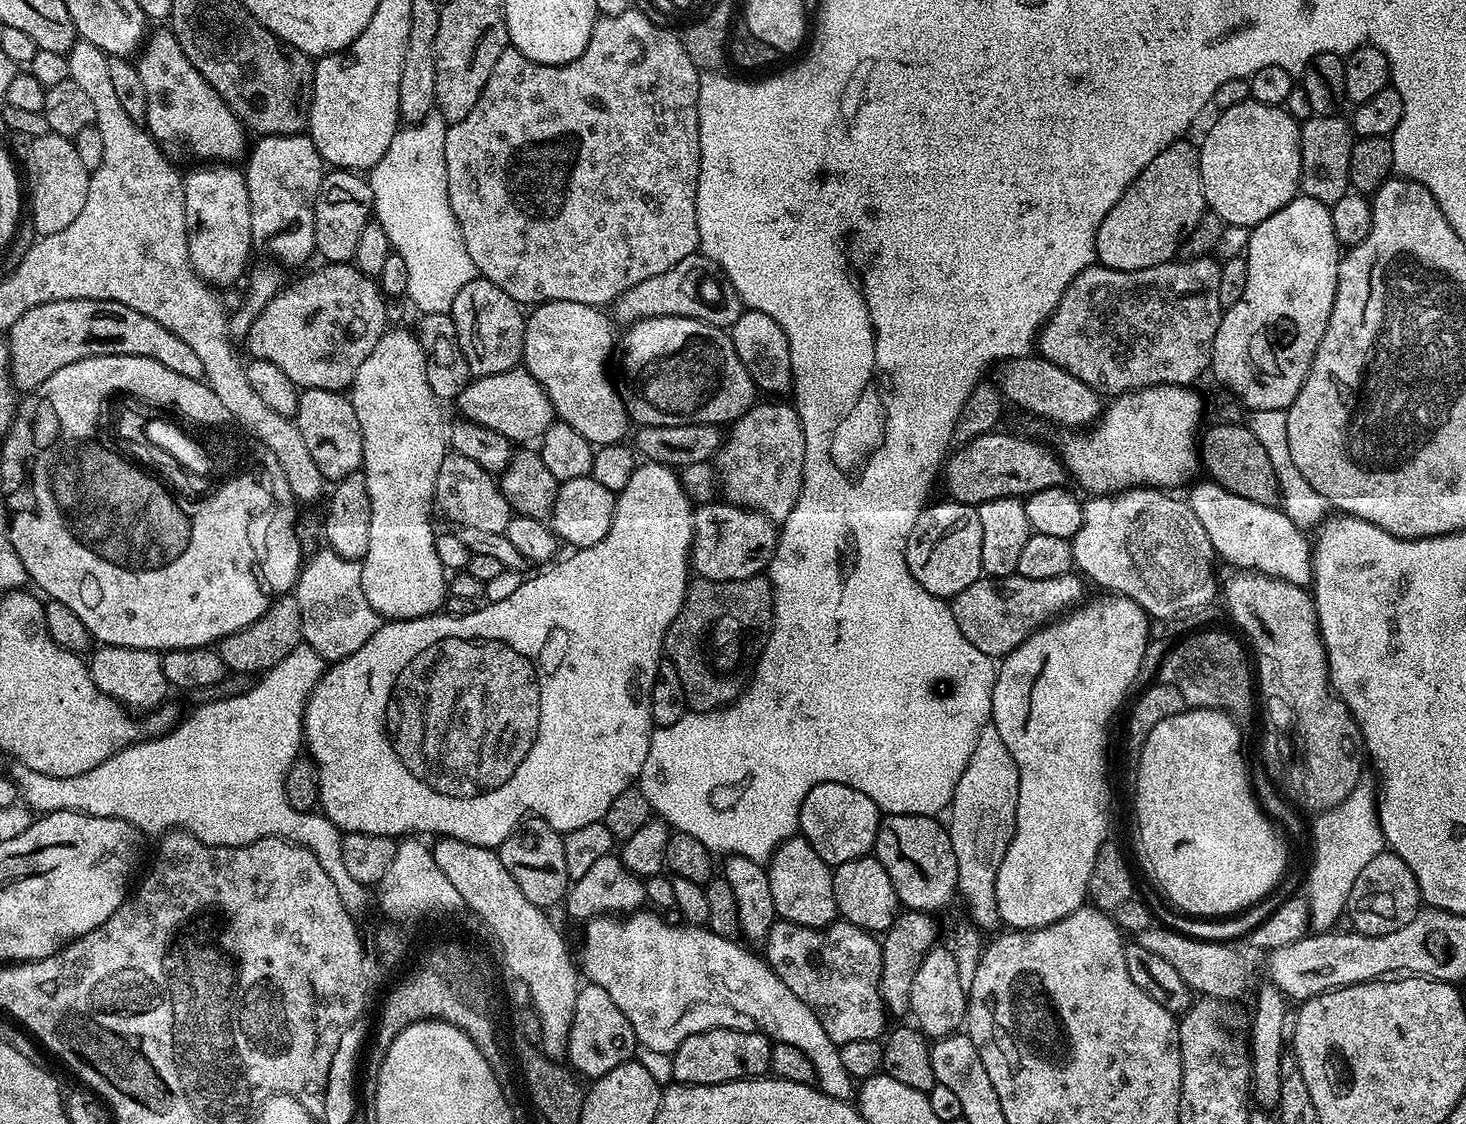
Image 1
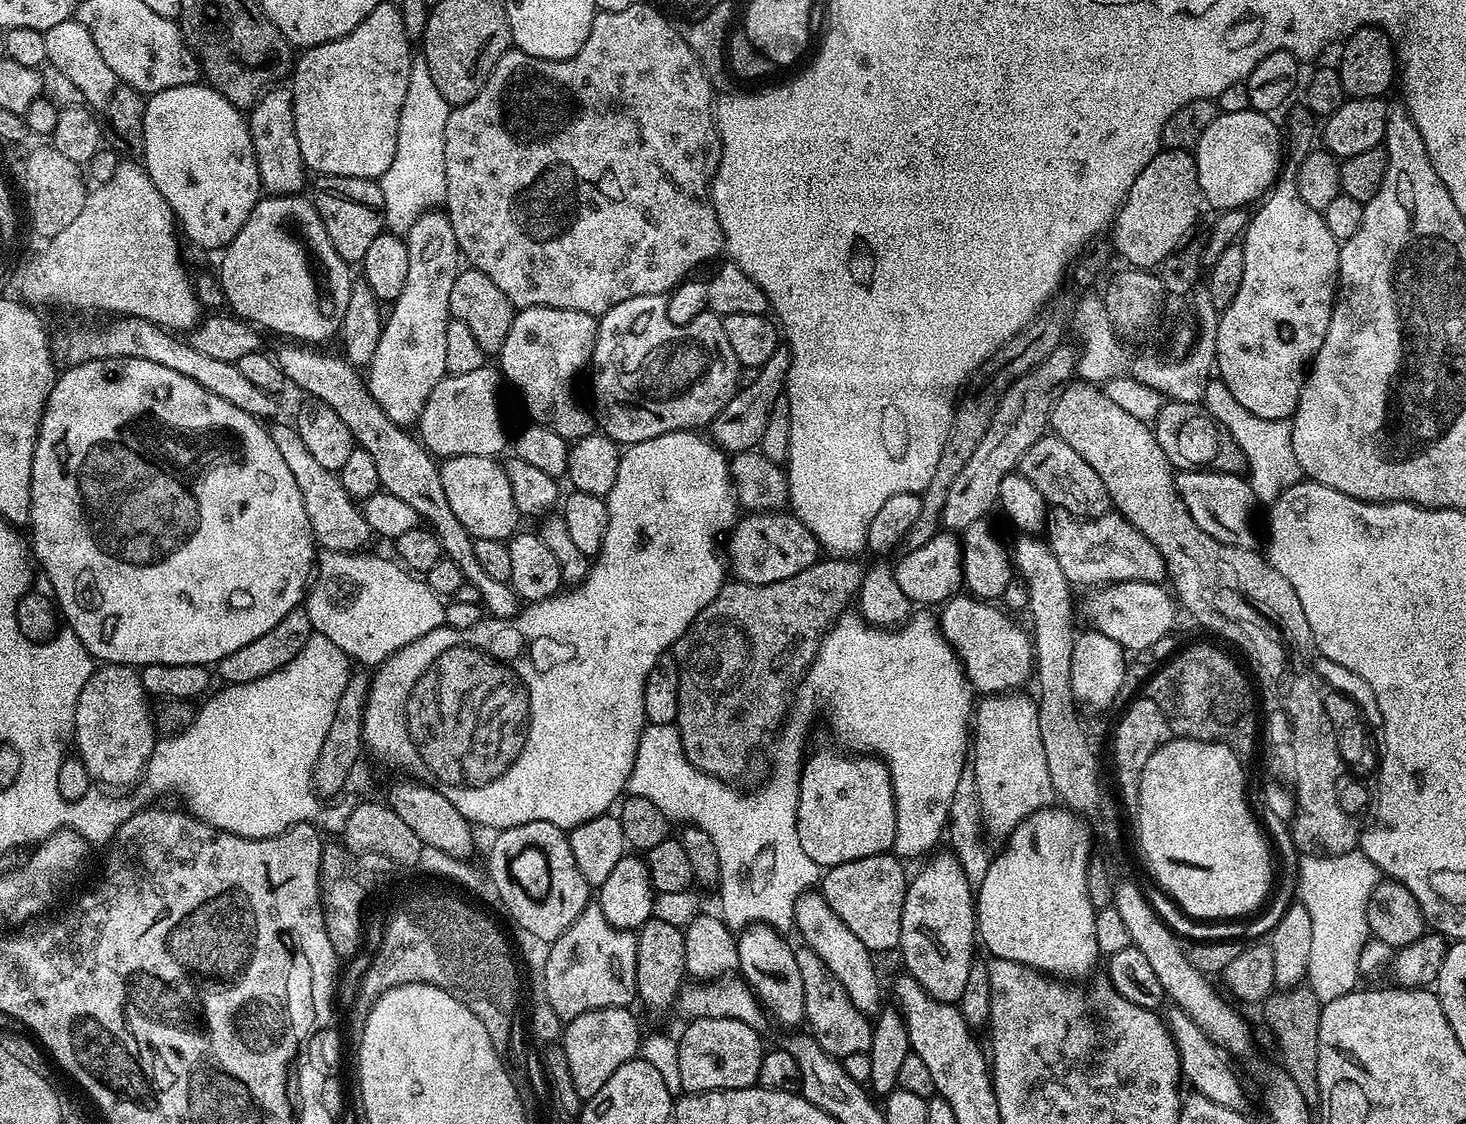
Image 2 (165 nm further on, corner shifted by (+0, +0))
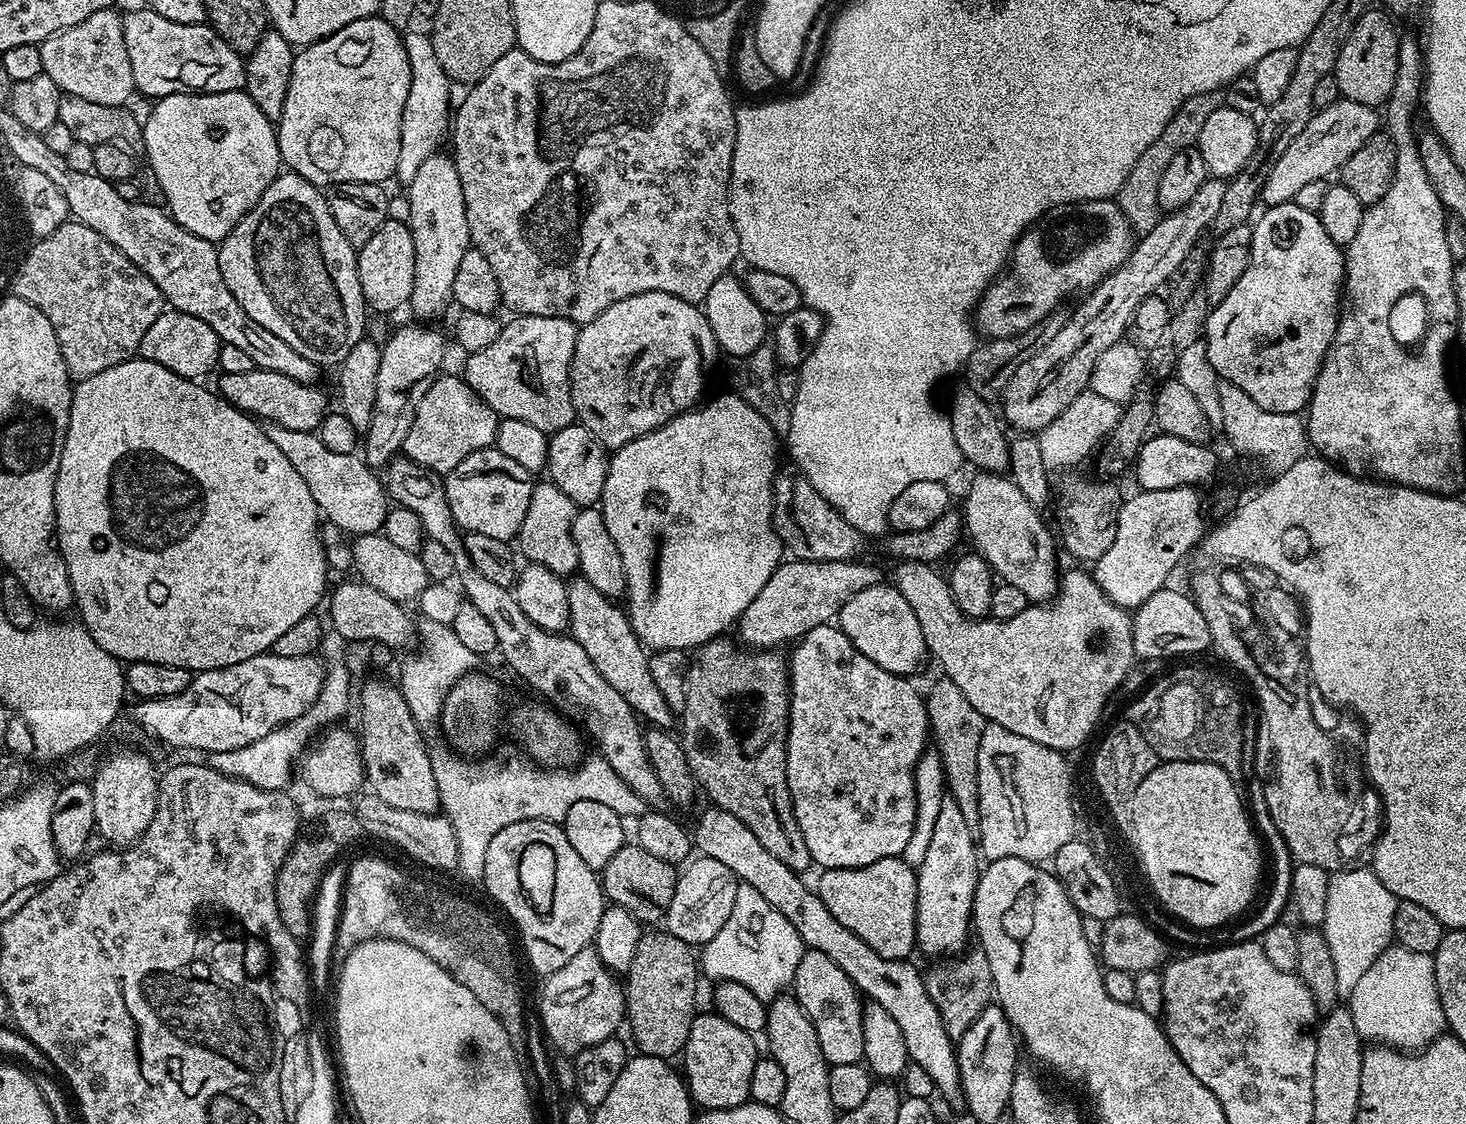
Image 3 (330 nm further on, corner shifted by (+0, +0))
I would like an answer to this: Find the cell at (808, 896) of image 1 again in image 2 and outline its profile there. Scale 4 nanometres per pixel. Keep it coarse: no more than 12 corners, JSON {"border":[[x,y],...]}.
{"border":[[819,890],[796,899],[794,928],[860,1013],[881,1011],[874,953]]}

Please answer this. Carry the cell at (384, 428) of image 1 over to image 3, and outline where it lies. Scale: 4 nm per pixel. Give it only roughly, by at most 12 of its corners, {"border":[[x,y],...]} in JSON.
{"border":[[430,154],[406,186],[412,312],[453,303],[470,246],[456,163]]}

